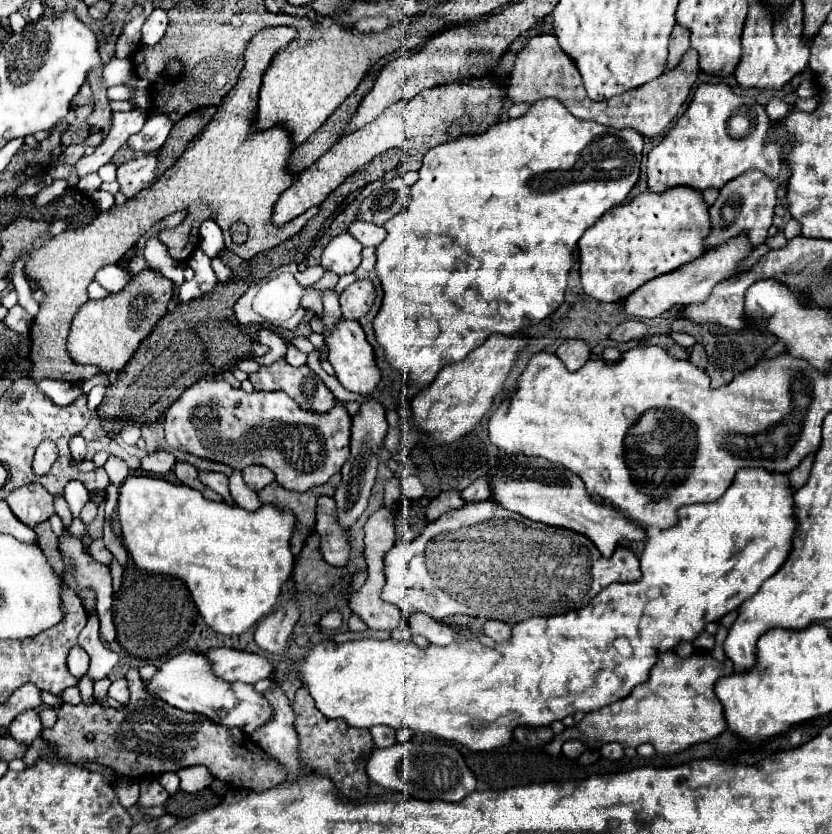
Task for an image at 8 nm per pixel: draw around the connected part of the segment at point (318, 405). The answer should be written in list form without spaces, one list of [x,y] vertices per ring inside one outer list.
[[[285,359],[261,367],[257,373],[249,375],[249,381],[253,383],[255,391],[287,393],[309,413],[327,413],[335,403],[331,391],[307,365],[295,369]]]

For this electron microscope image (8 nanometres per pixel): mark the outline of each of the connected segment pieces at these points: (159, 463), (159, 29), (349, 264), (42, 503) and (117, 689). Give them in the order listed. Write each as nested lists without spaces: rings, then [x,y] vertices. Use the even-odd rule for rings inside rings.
[[[155,451],[155,453],[149,453],[141,461],[141,467],[145,471],[149,471],[149,473],[163,475],[163,473],[167,473],[167,471],[171,471],[175,467],[175,457],[169,451]]]
[[[153,9],[153,13],[147,17],[143,29],[141,29],[141,45],[153,47],[159,43],[165,35],[165,29],[169,25],[169,17],[163,9]]]
[[[341,233],[329,241],[321,255],[321,267],[337,275],[353,273],[361,265],[363,245],[349,233]]]
[[[29,483],[7,495],[7,503],[13,515],[27,527],[35,527],[41,521],[47,521],[53,513],[53,495],[47,493],[39,483]]]
[[[117,679],[111,683],[109,687],[109,693],[107,693],[111,699],[119,701],[121,705],[127,705],[129,703],[129,689],[127,689],[127,679]]]

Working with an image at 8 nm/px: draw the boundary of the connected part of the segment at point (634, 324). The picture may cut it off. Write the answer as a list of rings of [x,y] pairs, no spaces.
[[[627,319],[623,323],[619,323],[611,333],[609,333],[609,339],[615,341],[615,343],[627,343],[631,339],[643,339],[647,333],[649,333],[649,325],[643,323],[643,321],[637,321],[637,319]]]

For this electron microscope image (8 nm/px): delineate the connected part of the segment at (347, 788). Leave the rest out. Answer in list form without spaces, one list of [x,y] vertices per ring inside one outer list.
[[[303,687],[295,695],[293,711],[295,711],[295,731],[299,735],[301,769],[329,777],[335,783],[335,787],[351,799],[357,799],[357,801],[363,799],[369,787],[369,777],[365,773],[365,761],[373,749],[369,729],[355,729],[341,719],[323,717],[321,713],[317,713],[313,699],[309,697],[309,693],[303,691]]]

